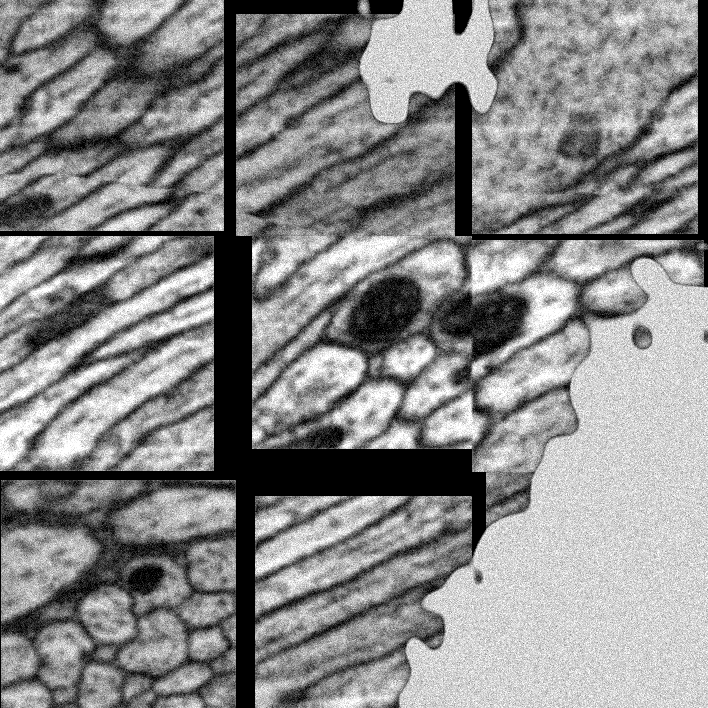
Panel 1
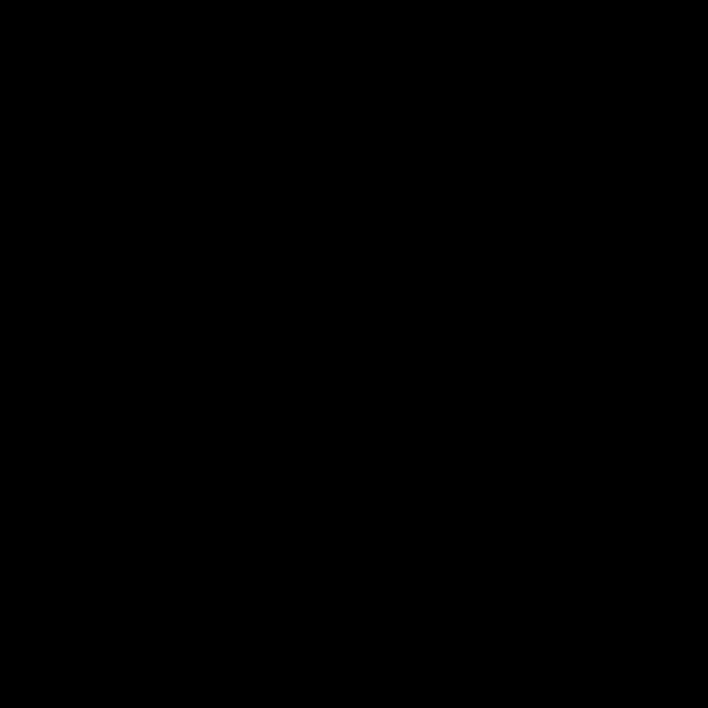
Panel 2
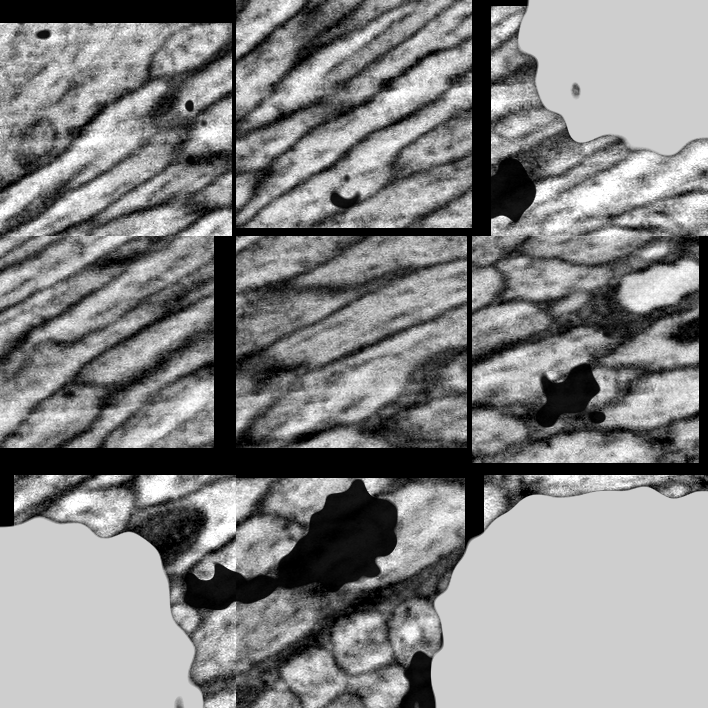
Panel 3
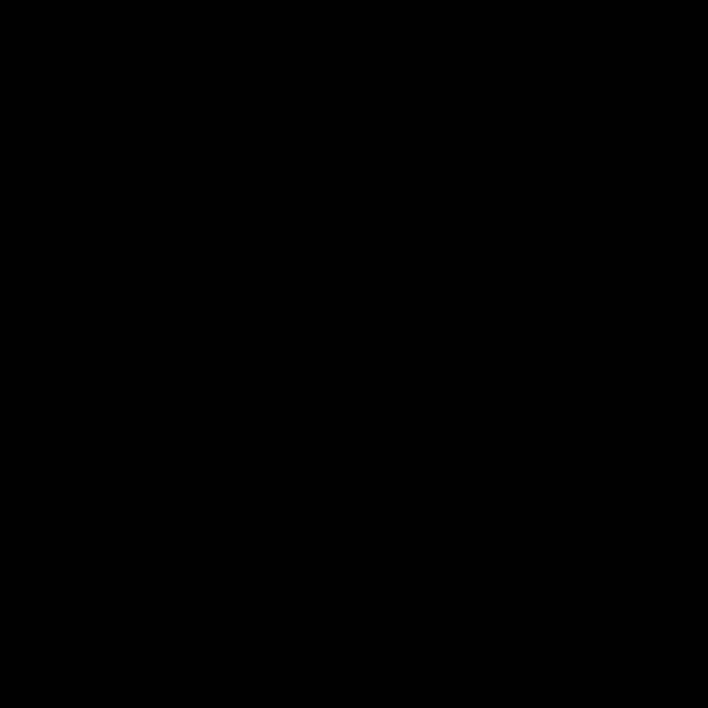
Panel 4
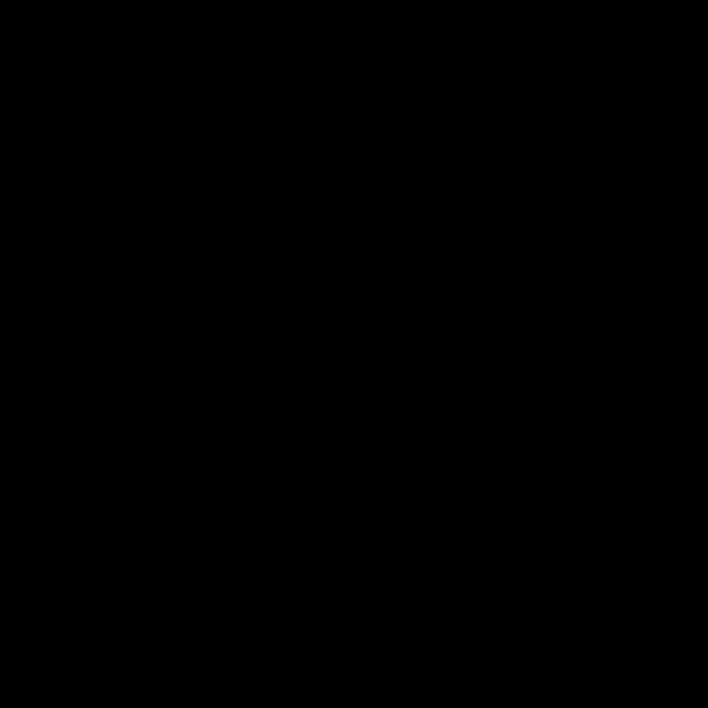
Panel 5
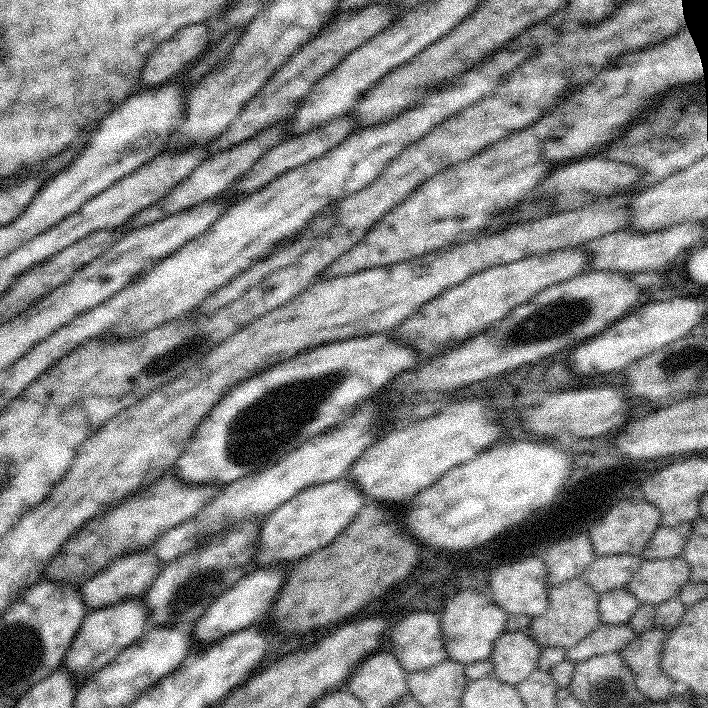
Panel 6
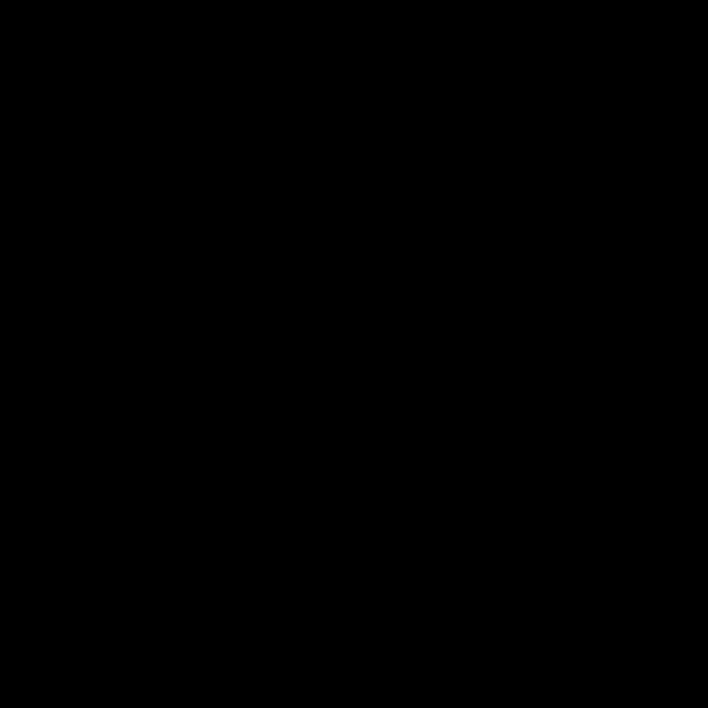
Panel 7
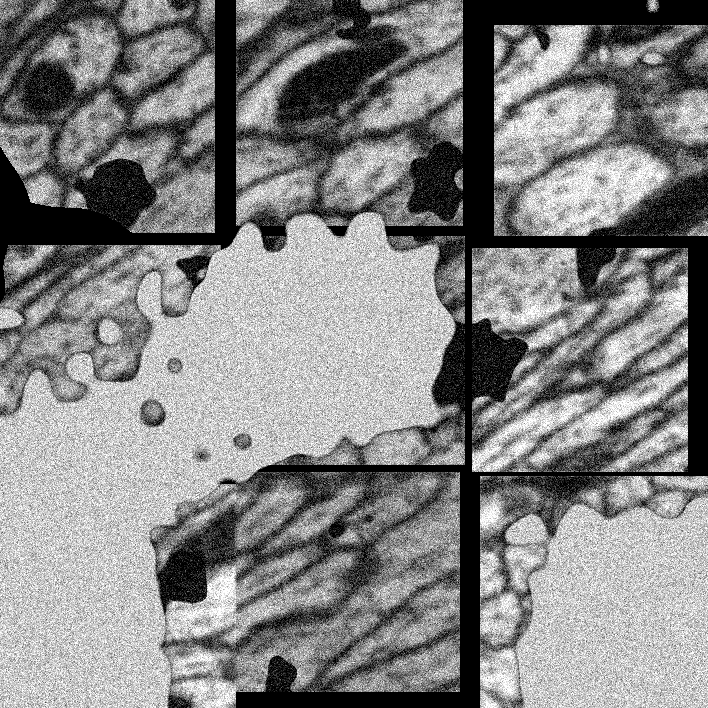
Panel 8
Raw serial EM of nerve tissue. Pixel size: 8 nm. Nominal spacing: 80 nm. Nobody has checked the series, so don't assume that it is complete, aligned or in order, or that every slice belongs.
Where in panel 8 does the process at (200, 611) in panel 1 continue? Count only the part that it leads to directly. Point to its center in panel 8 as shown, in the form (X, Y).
(664, 509)

